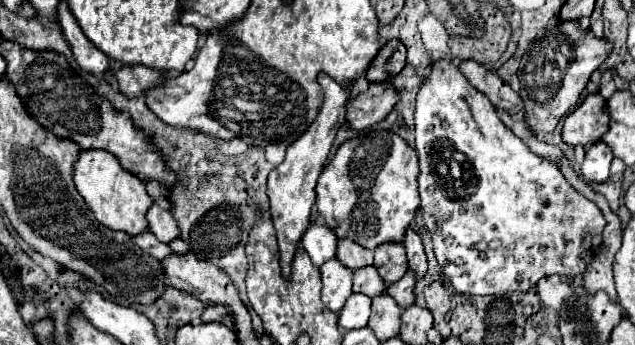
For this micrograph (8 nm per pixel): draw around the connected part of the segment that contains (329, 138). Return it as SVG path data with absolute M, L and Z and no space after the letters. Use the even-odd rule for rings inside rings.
M321 74L319 76L319 84L325 92L325 102L319 110L317 120L311 124L311 128L299 138L295 140L289 148L287 148L287 156L283 160L283 164L279 164L267 178L267 196L269 196L269 214L271 214L271 222L275 226L277 232L277 242L279 242L279 262L281 262L281 274L285 278L291 276L291 262L295 256L295 250L299 248L299 240L303 238L305 230L309 228L309 216L311 216L311 208L317 200L315 194L315 186L317 186L317 178L323 172L323 166L327 162L329 150L333 146L335 134L337 130L343 126L345 122L345 104L349 100L349 92L343 90L341 84L337 84L331 76Z

